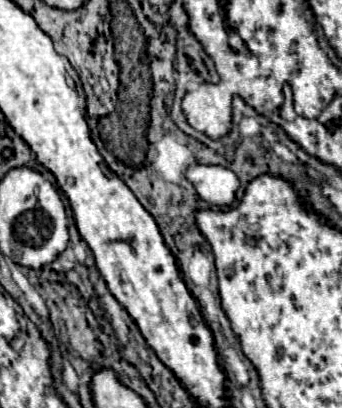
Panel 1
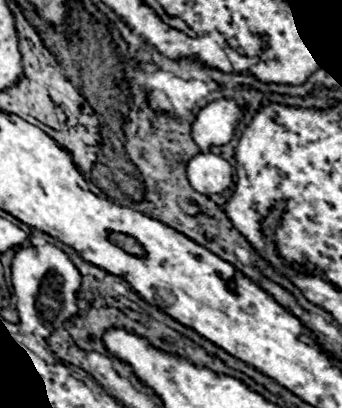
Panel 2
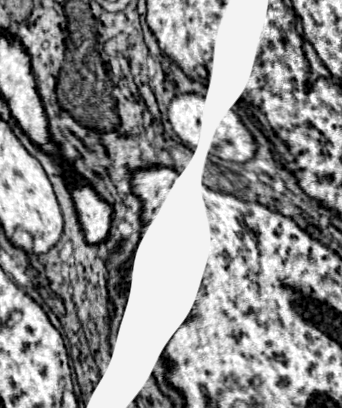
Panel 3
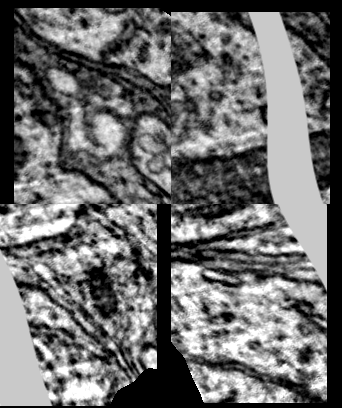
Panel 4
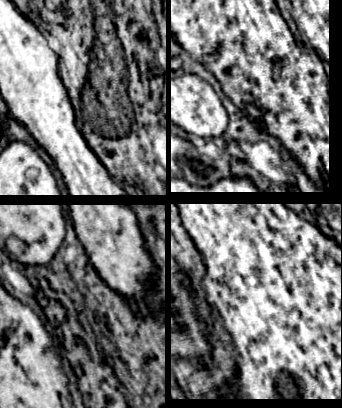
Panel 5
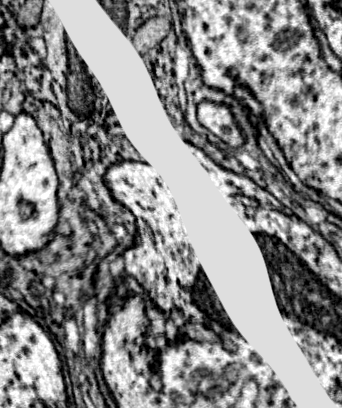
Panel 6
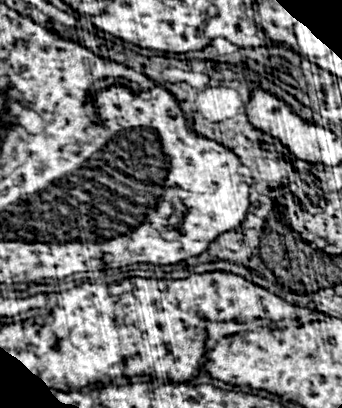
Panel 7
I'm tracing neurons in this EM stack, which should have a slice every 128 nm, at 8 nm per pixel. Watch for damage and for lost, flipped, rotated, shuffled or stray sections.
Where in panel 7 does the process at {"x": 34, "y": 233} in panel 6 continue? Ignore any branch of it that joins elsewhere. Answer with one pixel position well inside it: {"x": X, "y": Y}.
{"x": 267, "y": 113}

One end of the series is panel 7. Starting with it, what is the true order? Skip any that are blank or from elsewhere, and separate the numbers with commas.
7, 4, 6, 3, 5, 1, 2

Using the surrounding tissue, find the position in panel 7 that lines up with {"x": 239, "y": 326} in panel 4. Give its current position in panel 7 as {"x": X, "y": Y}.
{"x": 146, "y": 343}

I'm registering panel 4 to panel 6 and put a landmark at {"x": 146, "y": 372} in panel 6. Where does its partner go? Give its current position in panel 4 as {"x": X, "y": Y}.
{"x": 239, "y": 89}

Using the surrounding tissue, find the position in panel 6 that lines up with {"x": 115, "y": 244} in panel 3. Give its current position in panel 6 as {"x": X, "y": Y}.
{"x": 134, "y": 256}

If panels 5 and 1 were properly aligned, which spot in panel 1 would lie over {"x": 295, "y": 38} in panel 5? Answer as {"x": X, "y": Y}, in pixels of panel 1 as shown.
{"x": 309, "y": 50}

